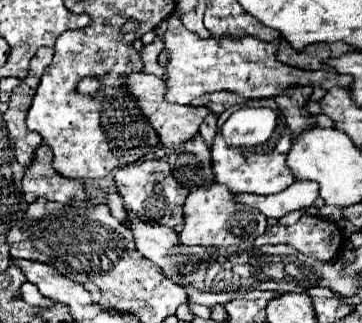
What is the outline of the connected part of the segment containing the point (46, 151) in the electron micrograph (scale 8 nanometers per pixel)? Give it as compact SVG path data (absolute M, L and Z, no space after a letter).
M46 144L36 150L34 162L26 168L22 190L26 202L36 202L36 198L60 204L68 204L70 200L88 200L82 180L64 178L52 168L52 150Z

